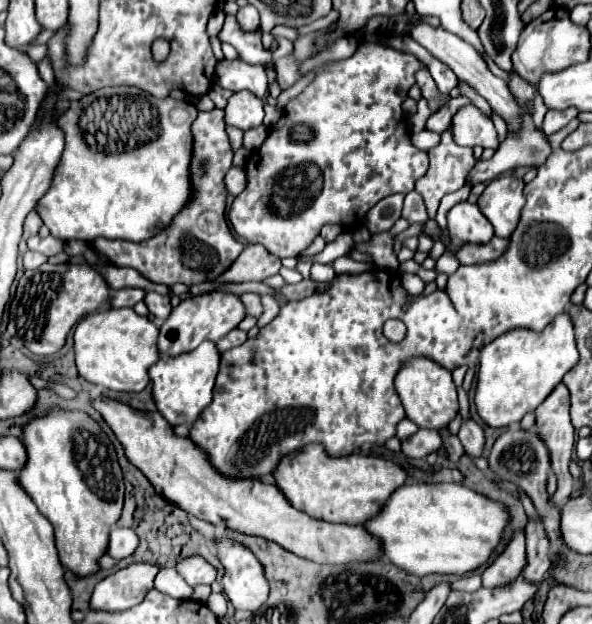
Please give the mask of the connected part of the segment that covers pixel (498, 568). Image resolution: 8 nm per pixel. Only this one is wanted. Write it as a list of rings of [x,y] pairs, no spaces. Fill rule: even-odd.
[[[517,530],[511,542],[505,546],[505,550],[483,572],[483,586],[485,588],[505,586],[517,578],[523,566],[525,566],[525,532]]]

